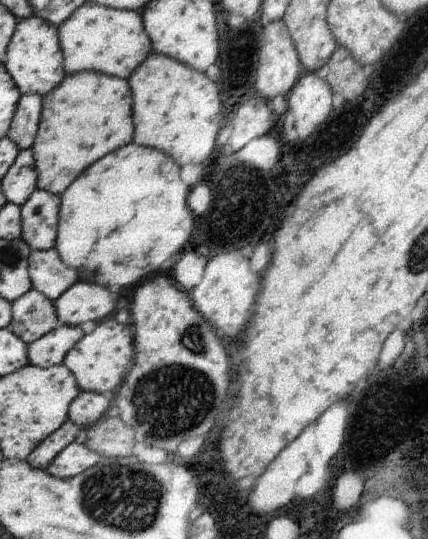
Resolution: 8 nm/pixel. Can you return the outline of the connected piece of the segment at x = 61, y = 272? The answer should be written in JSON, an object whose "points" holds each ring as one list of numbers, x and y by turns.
{"points":[[57,248,32,250,30,277,33,287,41,290,51,301,57,301,69,288,79,282,77,270,62,260]]}

